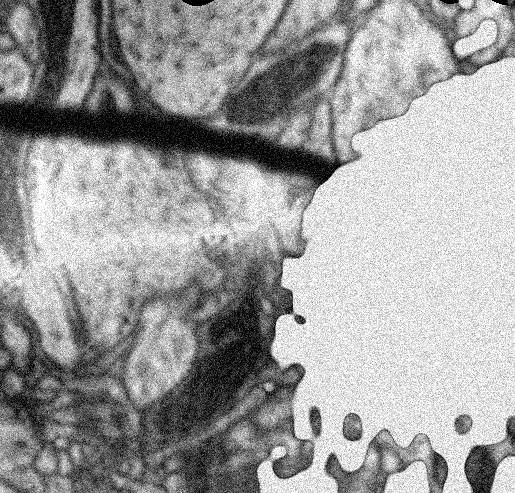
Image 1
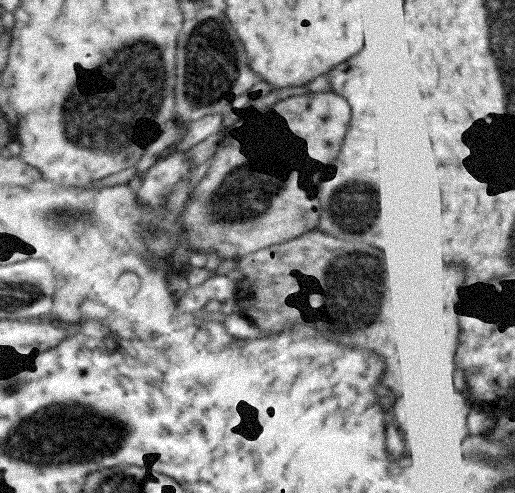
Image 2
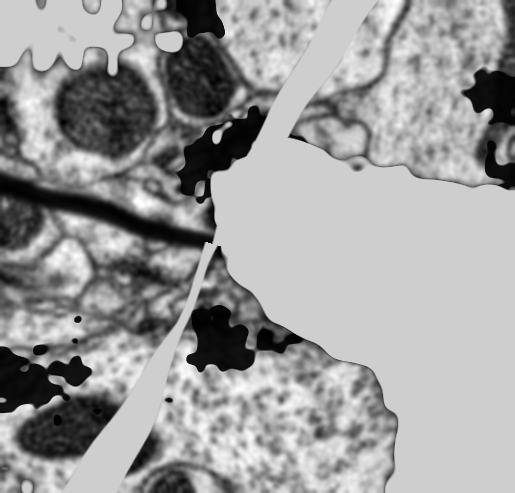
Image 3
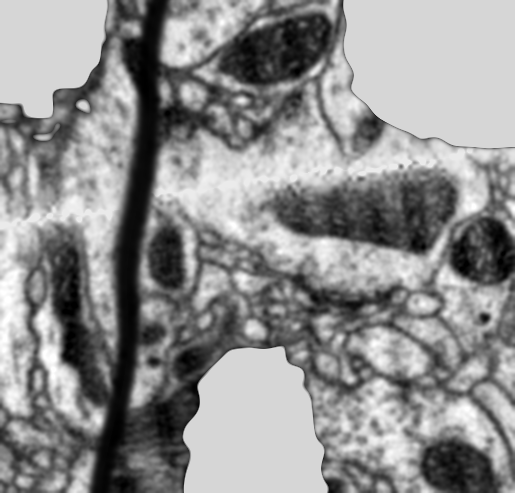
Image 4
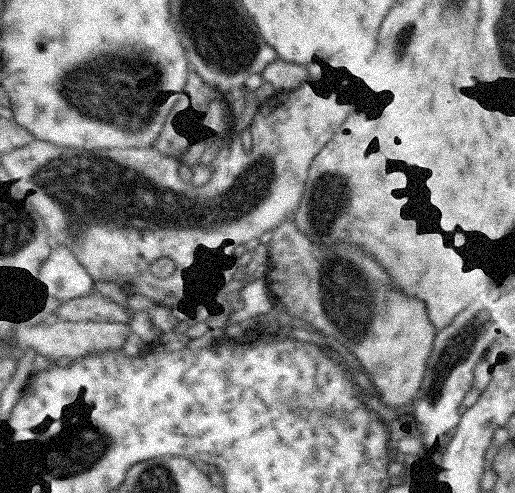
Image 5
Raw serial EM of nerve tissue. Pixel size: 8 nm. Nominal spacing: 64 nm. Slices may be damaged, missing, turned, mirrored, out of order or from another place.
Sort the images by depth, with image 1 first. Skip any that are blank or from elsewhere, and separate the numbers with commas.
1, 4, 5, 3, 2

